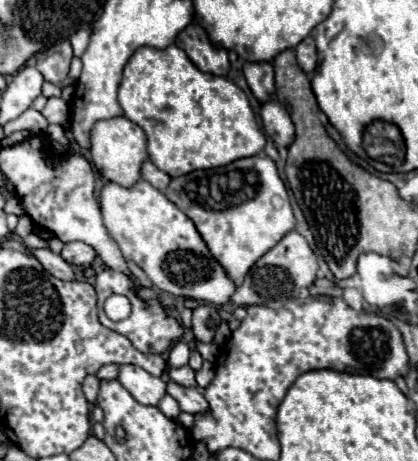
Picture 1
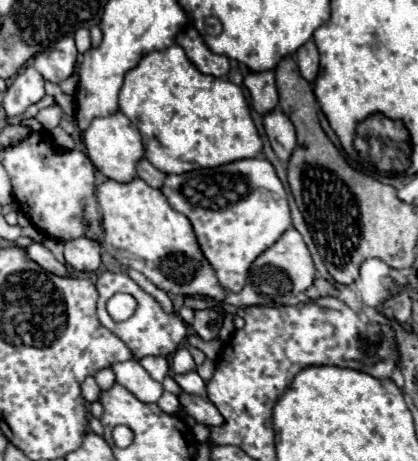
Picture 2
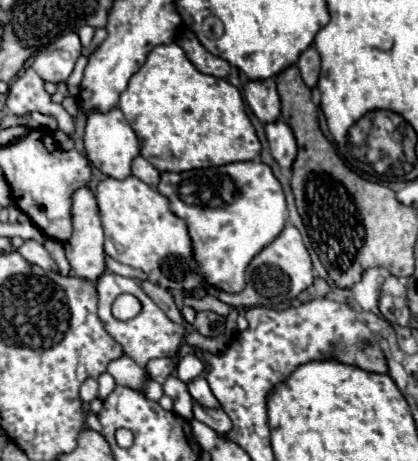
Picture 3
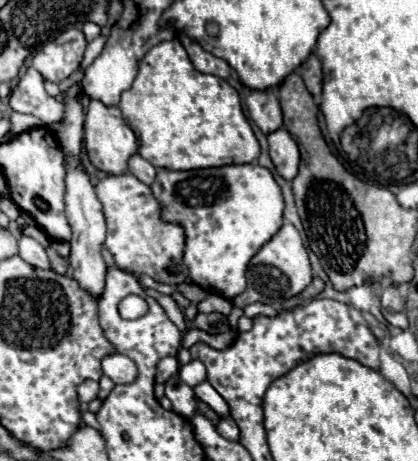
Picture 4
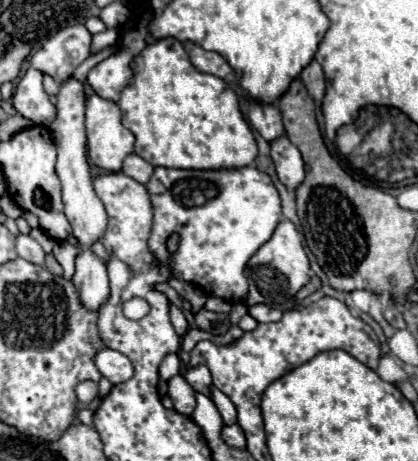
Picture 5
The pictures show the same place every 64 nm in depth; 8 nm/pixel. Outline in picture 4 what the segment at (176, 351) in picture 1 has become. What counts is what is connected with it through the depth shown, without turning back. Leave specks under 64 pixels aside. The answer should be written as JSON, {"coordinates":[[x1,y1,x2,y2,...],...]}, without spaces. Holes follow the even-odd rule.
{"coordinates":[[192,360,192,362,184,364,184,366,180,366,178,376,180,376,188,386,194,388,196,384,200,384,200,382,206,380,206,368,204,368,204,364,202,364,200,360]]}

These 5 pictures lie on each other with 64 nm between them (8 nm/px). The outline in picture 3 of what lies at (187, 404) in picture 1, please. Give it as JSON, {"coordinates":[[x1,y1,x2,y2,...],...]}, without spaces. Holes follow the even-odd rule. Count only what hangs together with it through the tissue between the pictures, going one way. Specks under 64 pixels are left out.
{"coordinates":[[194,402,194,418,208,424,212,430,216,430,222,436,226,436,232,430,232,420,228,420,228,414,220,408,210,410,210,408,204,408,198,402]]}

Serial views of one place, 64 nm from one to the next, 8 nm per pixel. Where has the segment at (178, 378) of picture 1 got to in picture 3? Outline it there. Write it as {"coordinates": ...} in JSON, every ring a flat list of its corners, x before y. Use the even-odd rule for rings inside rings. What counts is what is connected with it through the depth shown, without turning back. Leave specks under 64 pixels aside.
{"coordinates":[[204,376,196,378,194,382,188,384,188,390,192,394,192,398,198,402,198,404,204,404,206,408,220,408,220,402,216,400,216,396,212,396,212,390,208,388,208,382]]}

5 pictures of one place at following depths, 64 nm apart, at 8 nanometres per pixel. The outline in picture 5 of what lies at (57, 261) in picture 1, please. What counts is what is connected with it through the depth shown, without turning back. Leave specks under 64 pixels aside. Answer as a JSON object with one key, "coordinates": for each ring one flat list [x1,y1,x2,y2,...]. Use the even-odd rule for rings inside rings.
{"coordinates":[[18,234,16,238,16,252,20,258,32,262,32,264,38,264,42,266,44,264,44,250,40,248,40,244,32,238,32,236,24,236,24,234]]}

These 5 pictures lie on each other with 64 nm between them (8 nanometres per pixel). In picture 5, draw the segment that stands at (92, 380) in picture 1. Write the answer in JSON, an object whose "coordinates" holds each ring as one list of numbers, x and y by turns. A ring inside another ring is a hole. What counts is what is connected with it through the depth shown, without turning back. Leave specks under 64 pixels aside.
{"coordinates":[[92,380,80,382,80,384,76,386,76,396,78,396,78,400,84,402,84,404,92,402,92,400,98,396,98,384,94,384]]}

